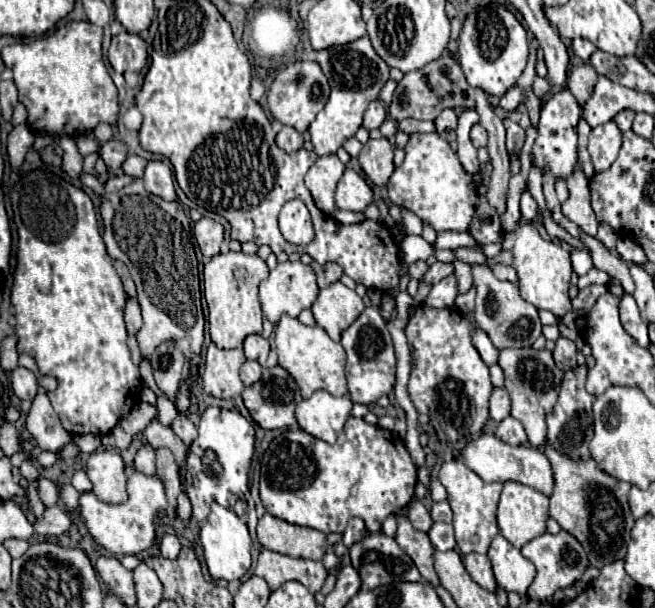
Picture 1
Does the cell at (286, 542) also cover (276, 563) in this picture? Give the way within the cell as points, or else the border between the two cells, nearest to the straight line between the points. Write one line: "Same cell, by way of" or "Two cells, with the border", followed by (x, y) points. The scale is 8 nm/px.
Two cells, with the border (263, 549), (272, 550), (273, 552), (279, 552), (279, 554), (284, 554), (285, 556), (290, 556), (291, 558), (304, 558), (309, 560), (321, 561)

